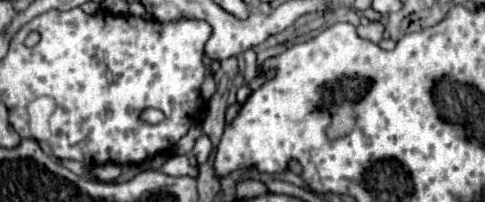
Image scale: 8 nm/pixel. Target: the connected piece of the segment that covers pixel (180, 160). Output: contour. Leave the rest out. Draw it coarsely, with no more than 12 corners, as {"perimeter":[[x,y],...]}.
{"perimeter":[[171,156],[161,172],[167,176],[197,176],[187,156]]}

